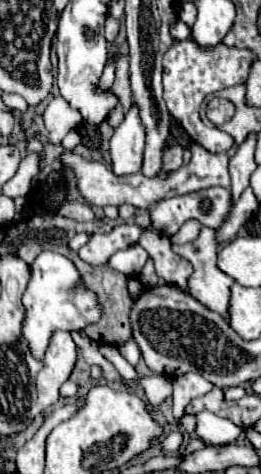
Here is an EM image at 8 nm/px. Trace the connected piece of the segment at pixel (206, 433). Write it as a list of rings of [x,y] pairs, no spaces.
[[[211,411],[197,413],[197,435],[209,445],[227,445],[243,433],[235,423],[213,415]]]

